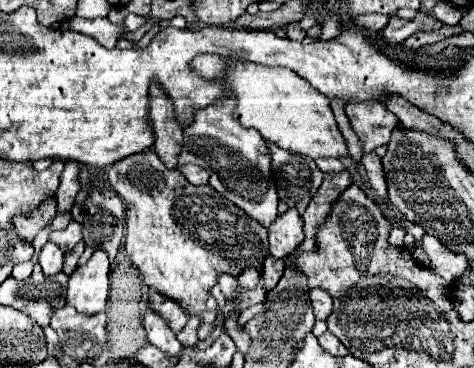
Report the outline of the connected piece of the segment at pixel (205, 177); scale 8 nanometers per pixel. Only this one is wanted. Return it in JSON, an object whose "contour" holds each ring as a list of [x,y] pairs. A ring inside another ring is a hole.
{"contour":[[[187,164],[187,166],[179,168],[179,170],[181,170],[183,176],[187,176],[187,180],[189,180],[191,184],[195,184],[195,186],[199,186],[199,184],[207,184],[207,182],[209,182],[209,172],[205,172],[205,170],[199,168],[199,166]]]}

